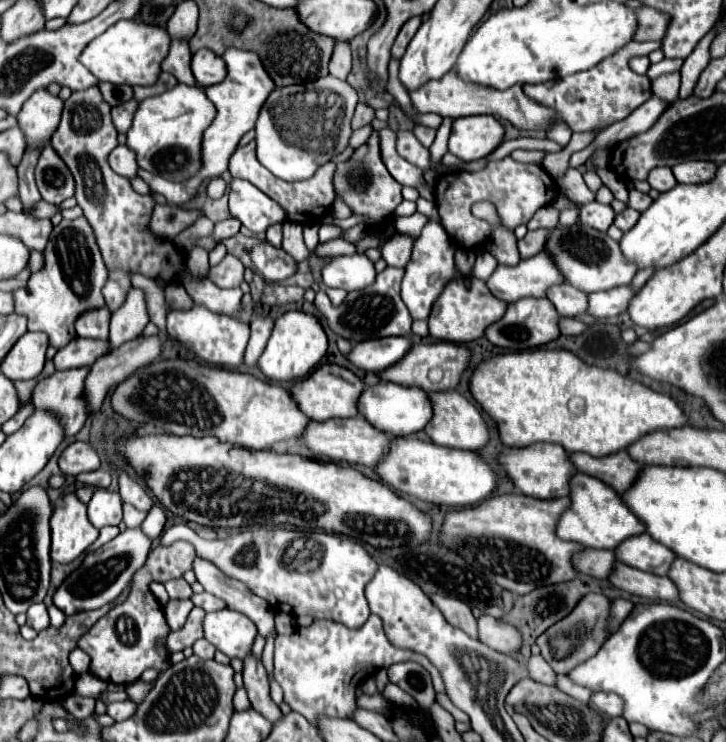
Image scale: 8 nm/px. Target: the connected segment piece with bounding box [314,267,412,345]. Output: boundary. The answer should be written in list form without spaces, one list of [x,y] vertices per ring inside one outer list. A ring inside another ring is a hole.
[[[386,267],[382,273],[376,275],[376,281],[372,285],[362,289],[362,295],[360,293],[348,293],[346,301],[336,307],[336,305],[330,303],[330,299],[324,291],[318,291],[314,305],[324,315],[326,325],[338,337],[352,341],[352,345],[356,345],[360,341],[368,341],[368,339],[390,337],[390,335],[408,335],[410,325],[412,325],[412,317],[410,317],[410,311],[406,309],[404,301],[400,299],[400,279],[402,279],[402,275],[404,275],[404,269]],[[358,299],[362,299],[362,313],[358,311],[360,309]]]

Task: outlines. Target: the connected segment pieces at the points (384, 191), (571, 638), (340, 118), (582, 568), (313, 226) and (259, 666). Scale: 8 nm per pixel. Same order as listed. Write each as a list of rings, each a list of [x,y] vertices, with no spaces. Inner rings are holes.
[[[372,131],[370,139],[360,145],[358,149],[354,149],[354,153],[350,155],[348,161],[338,163],[336,171],[334,171],[334,193],[336,199],[344,201],[352,215],[364,215],[364,225],[368,227],[382,227],[388,225],[392,219],[394,209],[400,205],[402,201],[402,193],[400,193],[402,185],[388,173],[386,165],[382,163],[380,157],[380,139],[378,139],[378,131]]]
[[[588,593],[578,605],[576,609],[564,617],[562,621],[554,623],[548,631],[544,631],[536,643],[542,649],[542,657],[554,667],[556,673],[566,675],[570,669],[574,669],[580,661],[586,661],[588,657],[592,657],[602,643],[606,641],[608,633],[606,633],[606,621],[608,621],[608,609],[610,609],[610,601],[604,595],[598,593]]]
[[[326,75],[316,83],[274,89],[262,105],[254,127],[258,161],[284,181],[310,179],[320,165],[330,161],[336,143],[338,153],[346,149],[348,137],[352,135],[350,119],[356,103],[356,91],[346,81],[332,75]]]
[[[586,549],[584,553],[578,553],[574,557],[574,565],[580,573],[598,577],[598,579],[608,579],[610,573],[614,571],[614,565],[618,563],[616,553],[610,551],[598,551],[598,549]]]
[[[310,223],[310,225],[304,225],[304,243],[310,251],[316,249],[318,245],[318,223]]]
[[[248,653],[244,659],[244,687],[248,691],[252,707],[262,713],[266,719],[272,723],[282,717],[278,705],[270,699],[270,683],[268,683],[268,673],[262,663],[262,659],[254,657],[254,653]]]

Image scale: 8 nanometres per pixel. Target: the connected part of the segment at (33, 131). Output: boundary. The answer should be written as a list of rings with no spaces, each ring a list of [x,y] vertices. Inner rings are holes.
[[[38,89],[18,113],[18,125],[26,135],[28,145],[48,143],[60,123],[64,101],[48,89]]]

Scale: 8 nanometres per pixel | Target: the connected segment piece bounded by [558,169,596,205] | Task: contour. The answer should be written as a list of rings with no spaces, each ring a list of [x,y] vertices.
[[[570,169],[566,171],[566,175],[558,181],[558,185],[562,189],[566,189],[568,197],[576,203],[576,205],[582,205],[582,203],[590,203],[596,199],[596,193],[588,189],[588,185],[584,183],[582,179],[582,173],[578,169]]]

